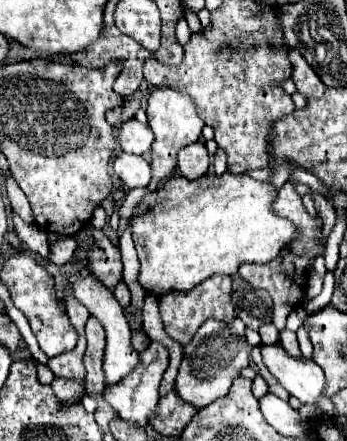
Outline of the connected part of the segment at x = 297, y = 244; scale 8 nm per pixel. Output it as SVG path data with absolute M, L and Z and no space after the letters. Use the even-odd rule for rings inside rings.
M287 182L279 194L277 194L277 200L273 202L273 212L275 216L281 216L281 218L287 218L291 220L299 234L297 238L293 238L285 250L269 264L265 266L259 266L259 264L251 264L247 266L247 270L243 268L243 278L253 286L253 288L265 288L271 298L273 298L273 324L277 326L277 330L283 330L285 328L285 320L287 316L291 314L291 310L295 306L299 306L303 300L305 300L305 290L307 290L307 270L309 270L309 264L317 258L317 256L323 256L325 252L325 242L323 242L323 220L319 216L311 216L303 202L301 202L301 196L293 190L293 186Z

